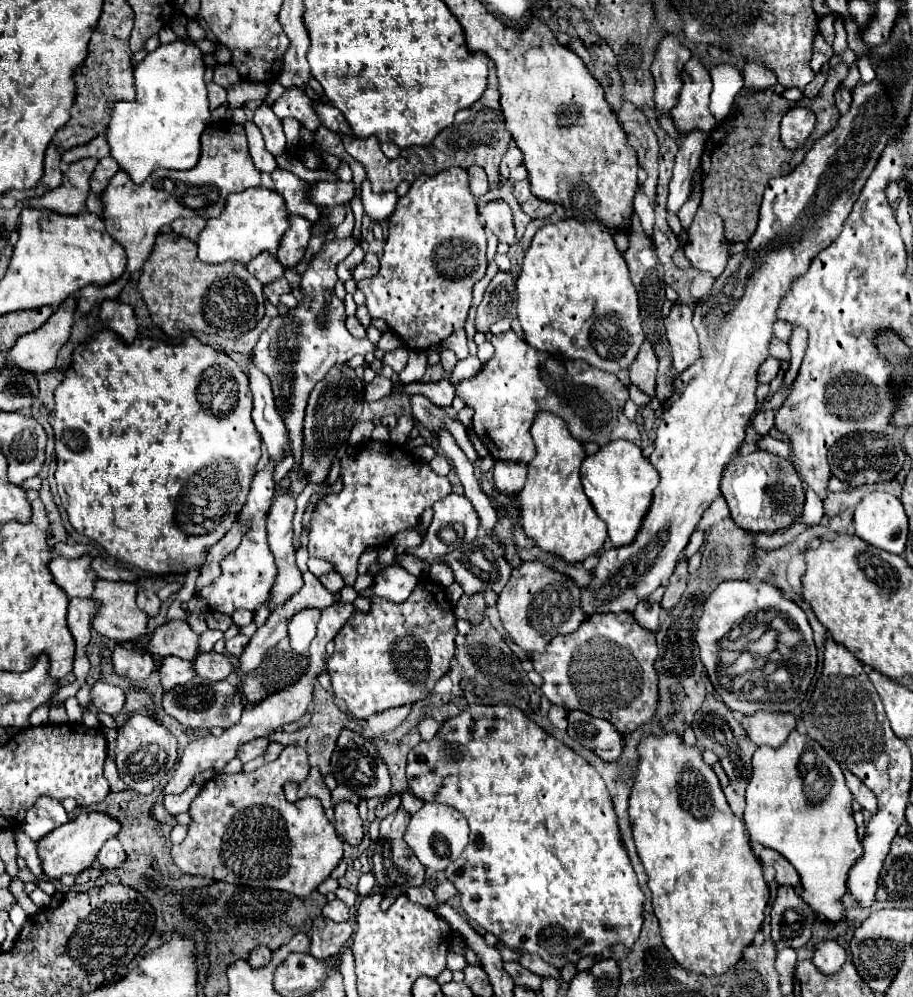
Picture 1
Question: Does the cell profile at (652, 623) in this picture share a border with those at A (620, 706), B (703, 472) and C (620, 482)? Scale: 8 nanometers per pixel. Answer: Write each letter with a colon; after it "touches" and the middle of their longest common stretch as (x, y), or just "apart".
A: touches (640, 625)
B: touches (636, 604)
C: apart

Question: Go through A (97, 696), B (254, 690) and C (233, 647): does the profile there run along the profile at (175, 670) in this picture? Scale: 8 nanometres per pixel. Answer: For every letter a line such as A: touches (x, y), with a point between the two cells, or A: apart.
A: apart
B: apart
C: apart

